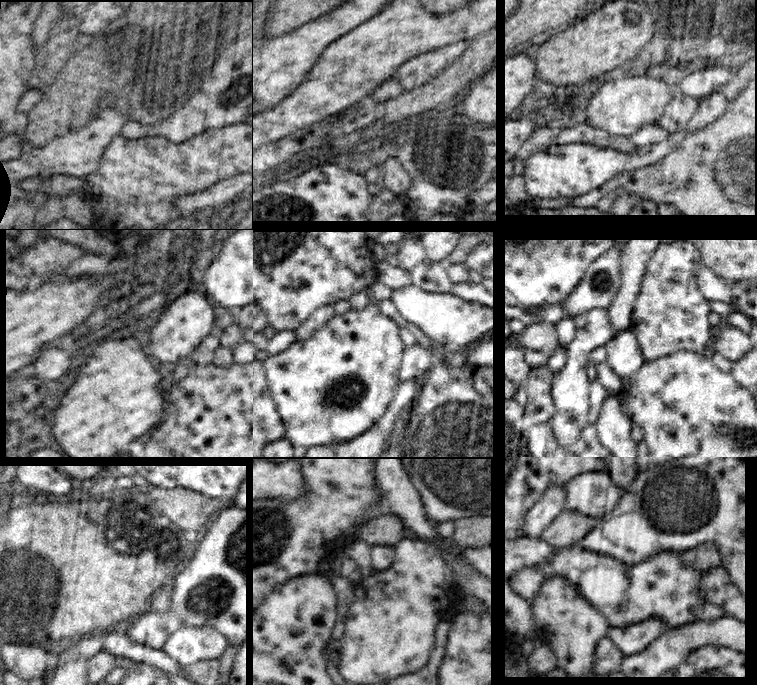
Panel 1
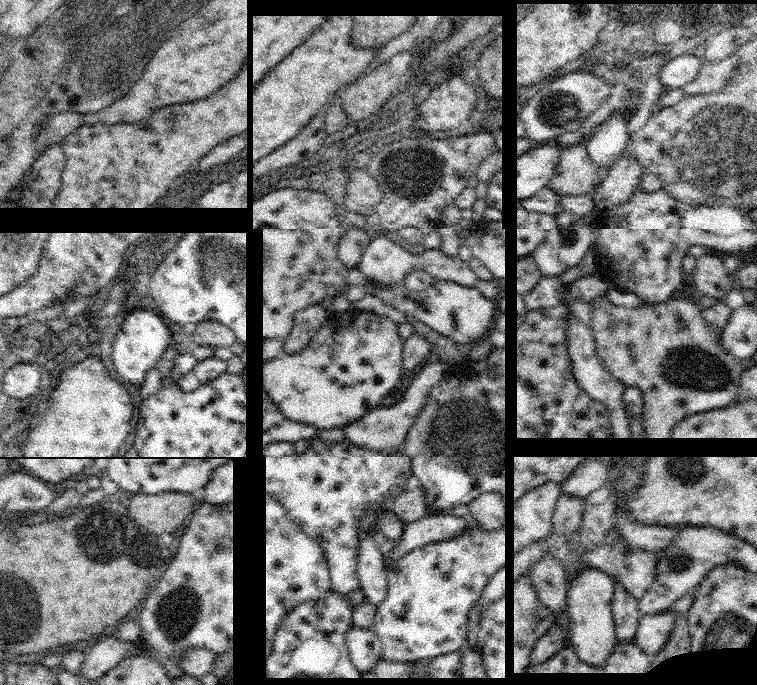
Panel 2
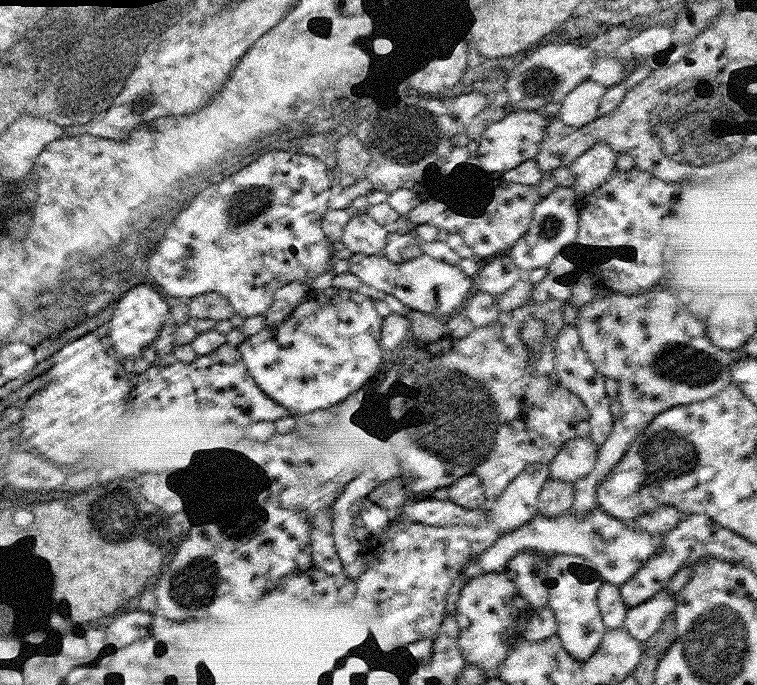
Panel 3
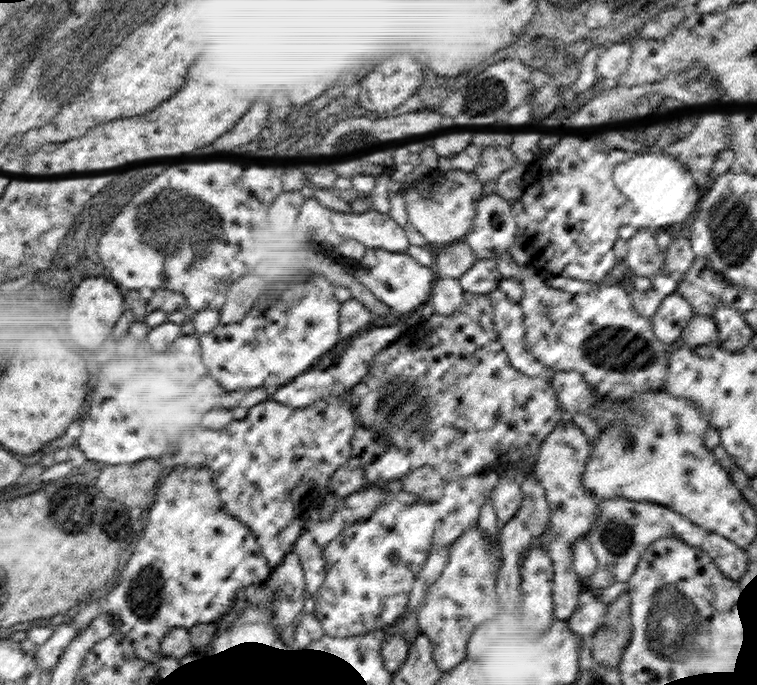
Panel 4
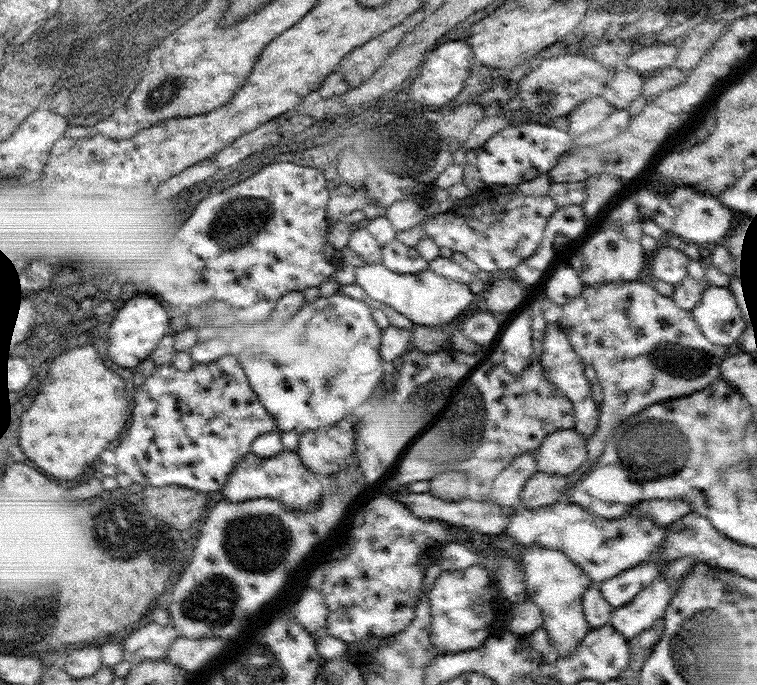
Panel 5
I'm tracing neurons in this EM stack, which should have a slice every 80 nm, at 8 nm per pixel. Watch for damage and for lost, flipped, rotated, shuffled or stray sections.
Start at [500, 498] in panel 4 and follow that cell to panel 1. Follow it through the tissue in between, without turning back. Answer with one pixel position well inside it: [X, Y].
[569, 527]

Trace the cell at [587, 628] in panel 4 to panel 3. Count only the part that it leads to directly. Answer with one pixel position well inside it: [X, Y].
[643, 621]

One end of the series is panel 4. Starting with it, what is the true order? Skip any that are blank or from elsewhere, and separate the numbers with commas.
4, 2, 3, 5, 1

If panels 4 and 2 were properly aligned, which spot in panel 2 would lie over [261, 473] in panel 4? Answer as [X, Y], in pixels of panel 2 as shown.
[325, 498]

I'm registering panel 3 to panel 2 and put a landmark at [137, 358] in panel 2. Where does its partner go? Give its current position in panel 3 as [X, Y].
[135, 335]

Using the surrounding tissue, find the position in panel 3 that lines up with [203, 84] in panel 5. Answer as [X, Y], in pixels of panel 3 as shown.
[190, 85]

